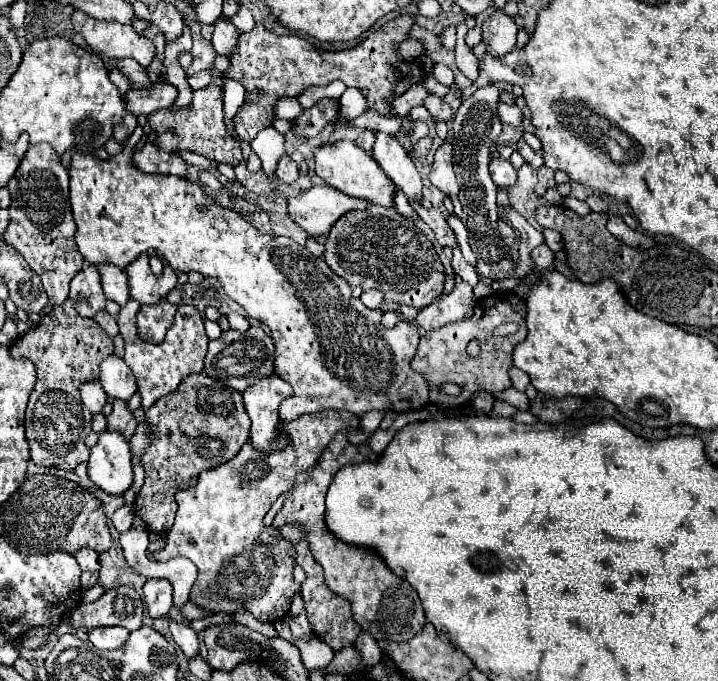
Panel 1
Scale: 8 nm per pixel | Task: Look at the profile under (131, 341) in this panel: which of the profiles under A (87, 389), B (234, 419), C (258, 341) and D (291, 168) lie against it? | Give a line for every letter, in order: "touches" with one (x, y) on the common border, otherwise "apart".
A: apart
B: touches (175, 388)
C: touches (205, 356)
D: apart

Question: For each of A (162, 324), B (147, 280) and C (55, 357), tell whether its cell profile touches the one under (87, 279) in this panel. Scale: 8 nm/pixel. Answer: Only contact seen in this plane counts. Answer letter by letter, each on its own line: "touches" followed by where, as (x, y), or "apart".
A: apart
B: apart
C: touches (76, 310)

